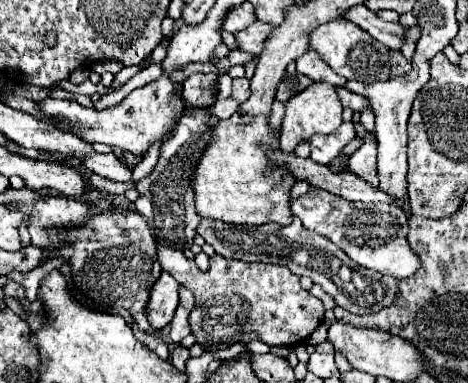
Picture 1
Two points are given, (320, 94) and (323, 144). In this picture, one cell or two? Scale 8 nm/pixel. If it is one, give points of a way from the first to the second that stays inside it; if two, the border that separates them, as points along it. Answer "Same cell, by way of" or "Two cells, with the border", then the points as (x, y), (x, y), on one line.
Two cells, with the border (308, 140), (311, 139), (311, 137), (314, 137), (316, 134), (330, 135), (331, 133), (334, 133), (344, 122)

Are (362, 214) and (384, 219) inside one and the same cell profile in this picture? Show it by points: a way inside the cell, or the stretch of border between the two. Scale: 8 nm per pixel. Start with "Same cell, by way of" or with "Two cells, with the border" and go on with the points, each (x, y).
Same cell, by way of (373, 219)

